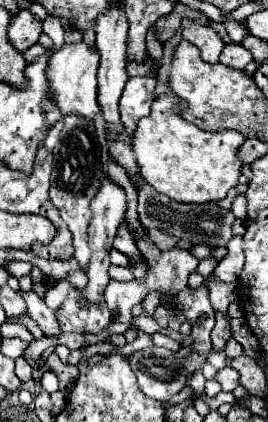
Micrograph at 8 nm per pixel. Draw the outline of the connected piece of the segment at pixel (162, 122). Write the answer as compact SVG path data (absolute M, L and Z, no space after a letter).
M161 94L151 104L151 114L141 118L133 136L133 152L145 182L149 182L159 194L169 196L183 204L207 204L219 202L227 192L239 184L241 162L237 152L245 142L245 136L237 130L207 132L179 118L175 108L181 102L171 94Z

